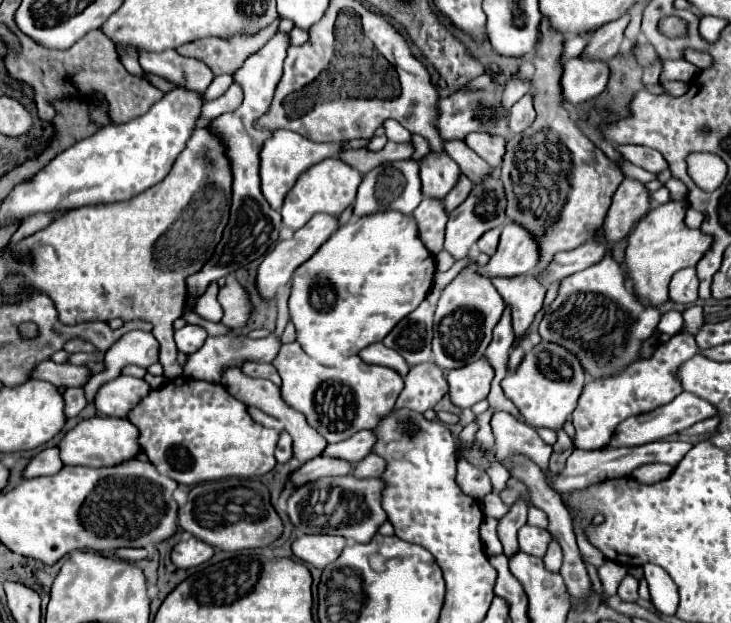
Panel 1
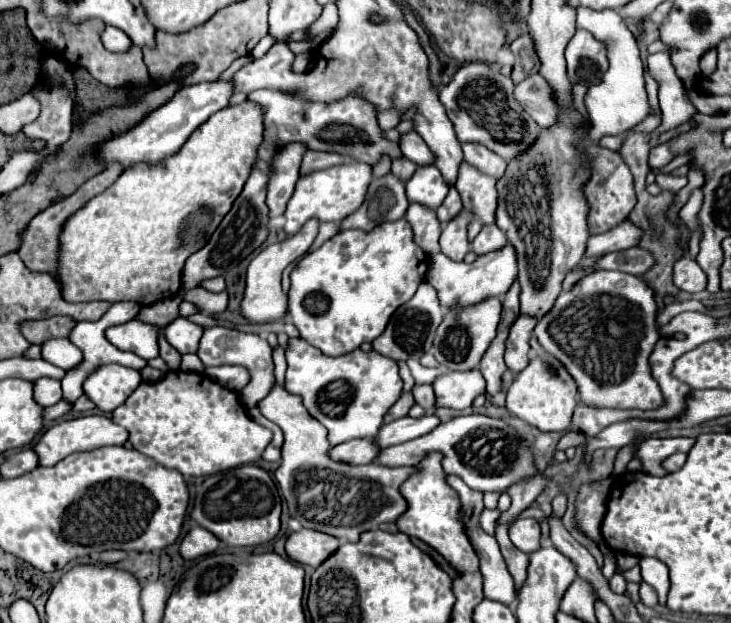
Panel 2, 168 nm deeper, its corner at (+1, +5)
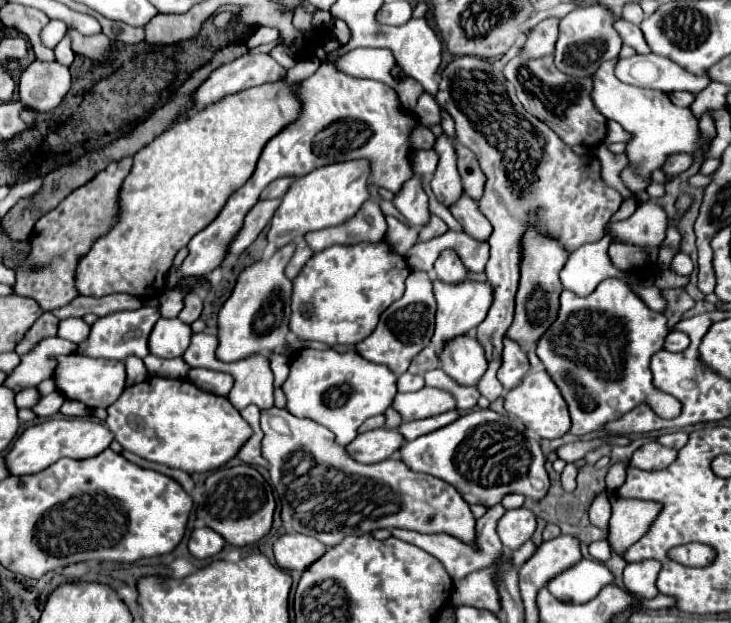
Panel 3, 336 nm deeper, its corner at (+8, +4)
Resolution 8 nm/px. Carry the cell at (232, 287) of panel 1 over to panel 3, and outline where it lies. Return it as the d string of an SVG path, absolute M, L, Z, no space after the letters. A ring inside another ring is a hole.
M187 293L185 295L185 305L179 313L179 319L183 323L191 325L195 319L199 319L201 311L203 311L203 295L201 293Z

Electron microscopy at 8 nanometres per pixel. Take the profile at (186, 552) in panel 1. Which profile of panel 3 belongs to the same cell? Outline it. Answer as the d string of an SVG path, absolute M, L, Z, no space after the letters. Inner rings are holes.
M197 527L191 531L191 537L187 541L187 549L195 559L207 559L217 555L225 545L225 539L217 535L209 527Z

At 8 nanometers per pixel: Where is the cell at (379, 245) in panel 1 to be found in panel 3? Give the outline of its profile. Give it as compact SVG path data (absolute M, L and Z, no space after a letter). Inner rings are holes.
M359 243L359 247L327 247L327 251L315 253L293 279L291 293L291 321L289 329L299 339L321 341L327 345L357 345L373 333L381 313L397 301L405 291L405 279L411 273L407 261L393 251L387 251L387 243Z

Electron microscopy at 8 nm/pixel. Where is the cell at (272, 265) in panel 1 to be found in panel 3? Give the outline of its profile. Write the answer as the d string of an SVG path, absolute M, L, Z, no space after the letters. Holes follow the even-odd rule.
M289 243L285 247L281 247L279 251L275 251L275 255L267 261L255 261L253 265L245 267L239 277L237 277L237 285L231 293L231 297L225 301L225 305L219 311L219 349L217 349L217 357L221 361L239 361L245 359L249 355L255 353L267 353L267 351L275 351L277 347L281 347L285 343L285 335L289 333L289 303L291 303L291 281L285 277L283 269L289 263L289 259L295 253L295 243Z

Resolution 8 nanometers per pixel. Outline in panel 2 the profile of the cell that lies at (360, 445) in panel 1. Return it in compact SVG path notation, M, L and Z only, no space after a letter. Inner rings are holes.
M428 412L422 418L406 416L406 418L400 418L400 420L394 420L394 422L386 424L386 426L382 426L378 436L376 436L376 444L380 448L402 444L402 442L408 442L408 440L414 440L418 436L428 434L438 424L440 424L440 418L434 412Z

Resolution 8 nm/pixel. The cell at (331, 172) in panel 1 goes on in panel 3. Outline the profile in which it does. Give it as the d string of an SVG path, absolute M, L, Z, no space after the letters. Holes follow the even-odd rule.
M361 159L361 161L325 165L325 167L319 167L317 171L307 173L305 177L295 179L289 191L285 193L279 209L275 211L267 239L273 241L277 247L283 247L295 241L297 237L305 235L307 231L333 227L347 221L369 199L369 191L367 191L369 175L371 175L369 163Z

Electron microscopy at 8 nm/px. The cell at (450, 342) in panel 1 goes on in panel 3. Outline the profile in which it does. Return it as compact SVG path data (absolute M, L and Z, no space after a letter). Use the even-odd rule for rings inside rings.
M469 333L459 339L449 339L439 353L439 361L441 369L461 385L477 385L487 371L485 351Z

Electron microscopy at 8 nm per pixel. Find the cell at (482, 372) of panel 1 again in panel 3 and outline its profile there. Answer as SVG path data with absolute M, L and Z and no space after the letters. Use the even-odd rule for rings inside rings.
M423 387L421 391L415 393L397 393L393 407L401 413L403 421L413 421L413 419L433 417L443 411L453 411L457 403L449 391Z

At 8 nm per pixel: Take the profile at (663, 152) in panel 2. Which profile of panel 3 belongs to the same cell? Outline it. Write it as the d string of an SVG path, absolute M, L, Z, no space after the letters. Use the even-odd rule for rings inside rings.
M675 153L675 155L669 155L667 157L667 163L663 163L661 171L669 177L677 175L677 173L683 173L687 167L691 165L691 155L689 153Z

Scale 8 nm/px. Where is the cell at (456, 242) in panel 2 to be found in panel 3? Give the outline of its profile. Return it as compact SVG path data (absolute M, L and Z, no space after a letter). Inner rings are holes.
M441 251L441 255L435 261L433 275L445 283L459 283L467 277L467 269L463 267L459 255L455 251Z

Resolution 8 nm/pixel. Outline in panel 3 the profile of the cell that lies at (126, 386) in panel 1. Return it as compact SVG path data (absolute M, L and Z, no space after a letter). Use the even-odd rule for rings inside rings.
M67 355L59 359L59 365L55 369L55 379L59 391L67 395L67 399L75 399L85 403L91 409L103 407L107 409L111 403L119 399L119 395L125 389L125 363L123 361L109 361L109 359L93 359L93 357L81 357L81 355Z

